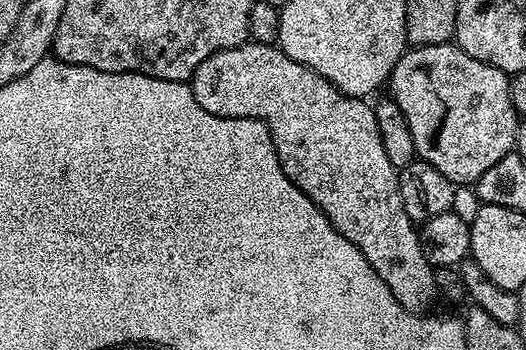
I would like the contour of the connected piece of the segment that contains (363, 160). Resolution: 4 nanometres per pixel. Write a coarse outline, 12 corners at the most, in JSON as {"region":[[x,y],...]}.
{"region":[[251,41],[206,113],[261,119],[286,177],[398,305],[438,299],[371,102]]}

